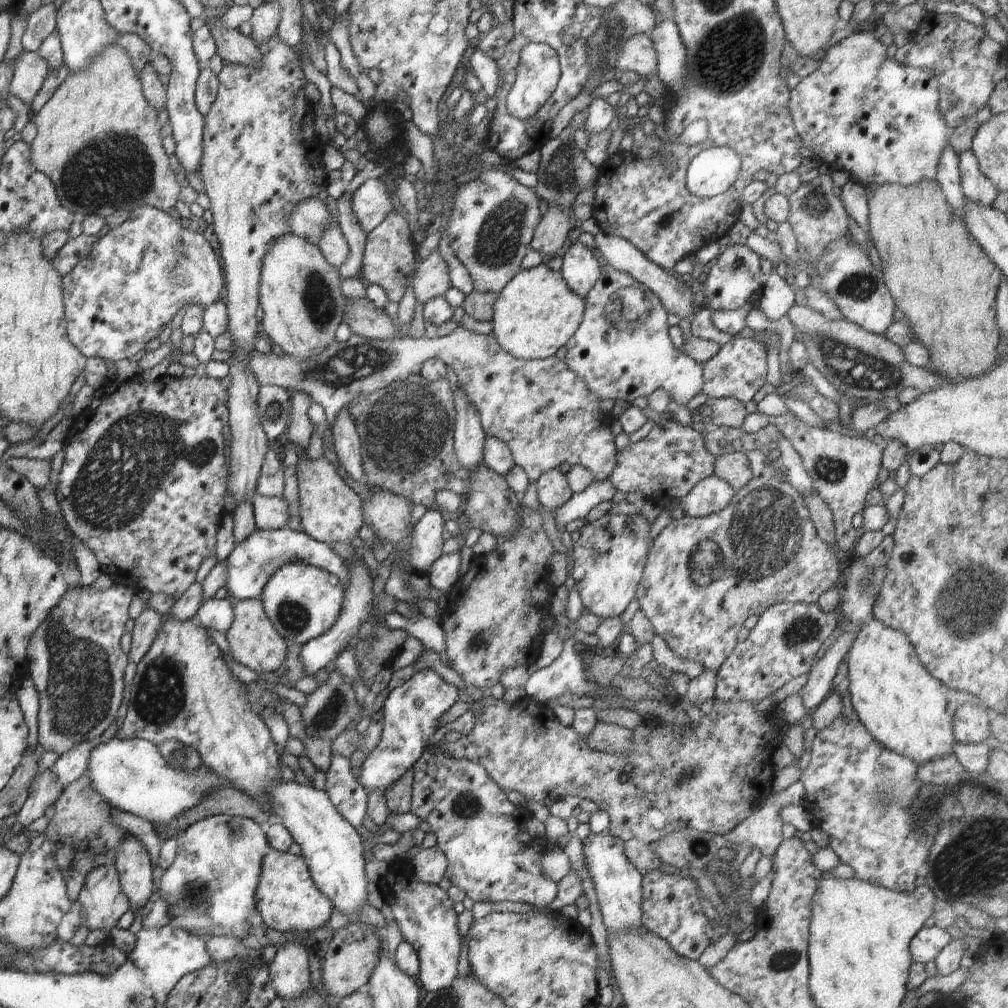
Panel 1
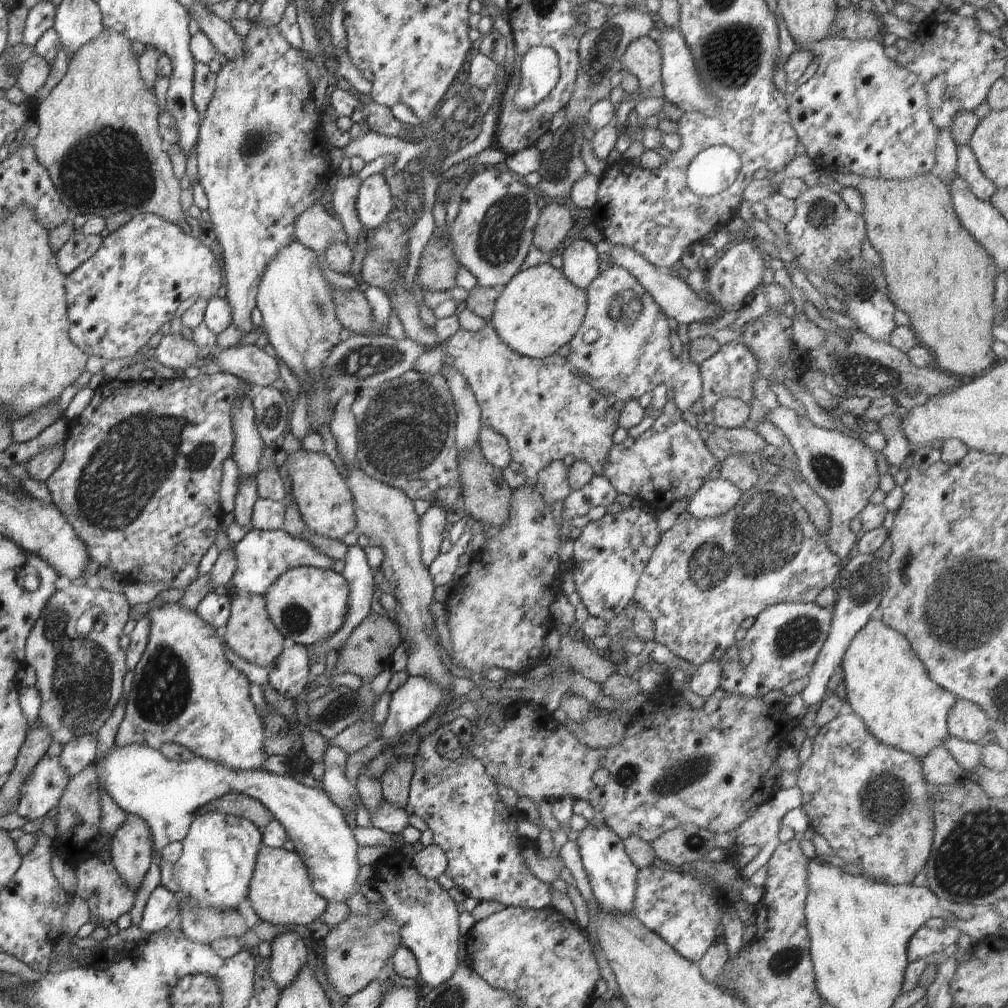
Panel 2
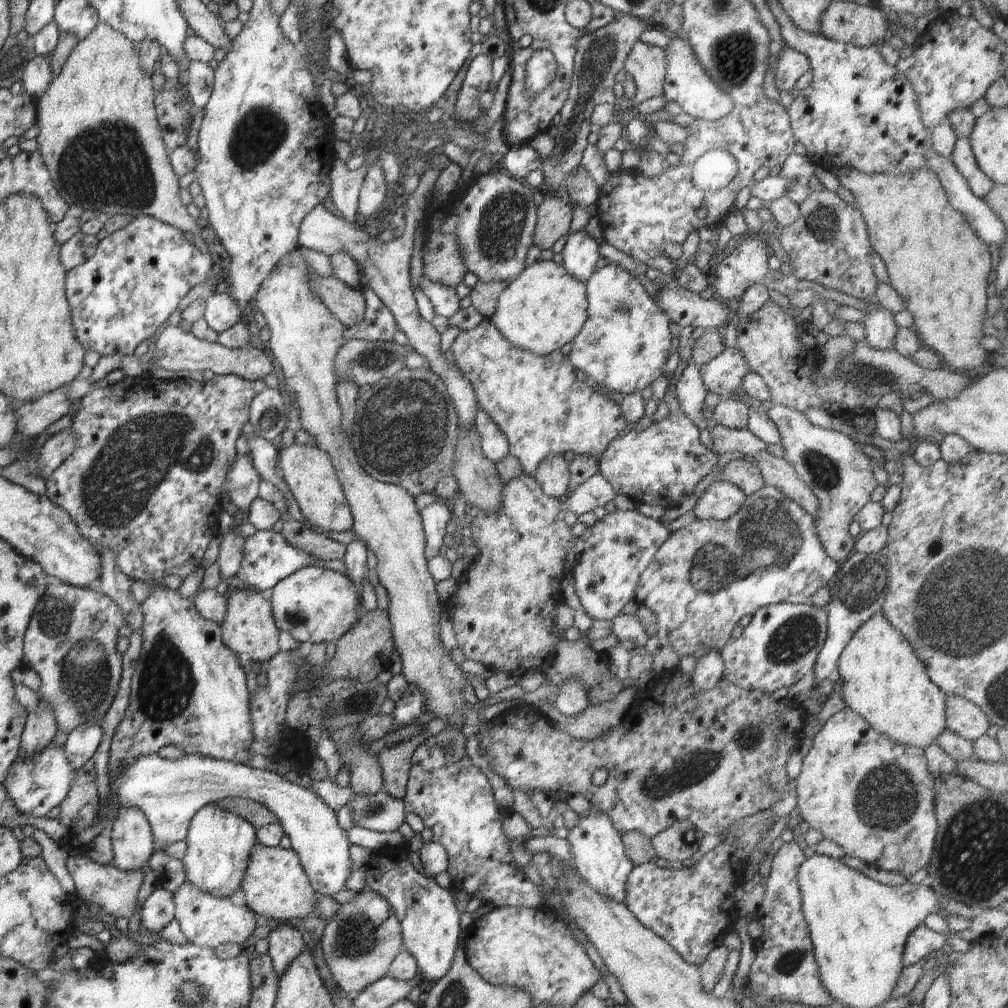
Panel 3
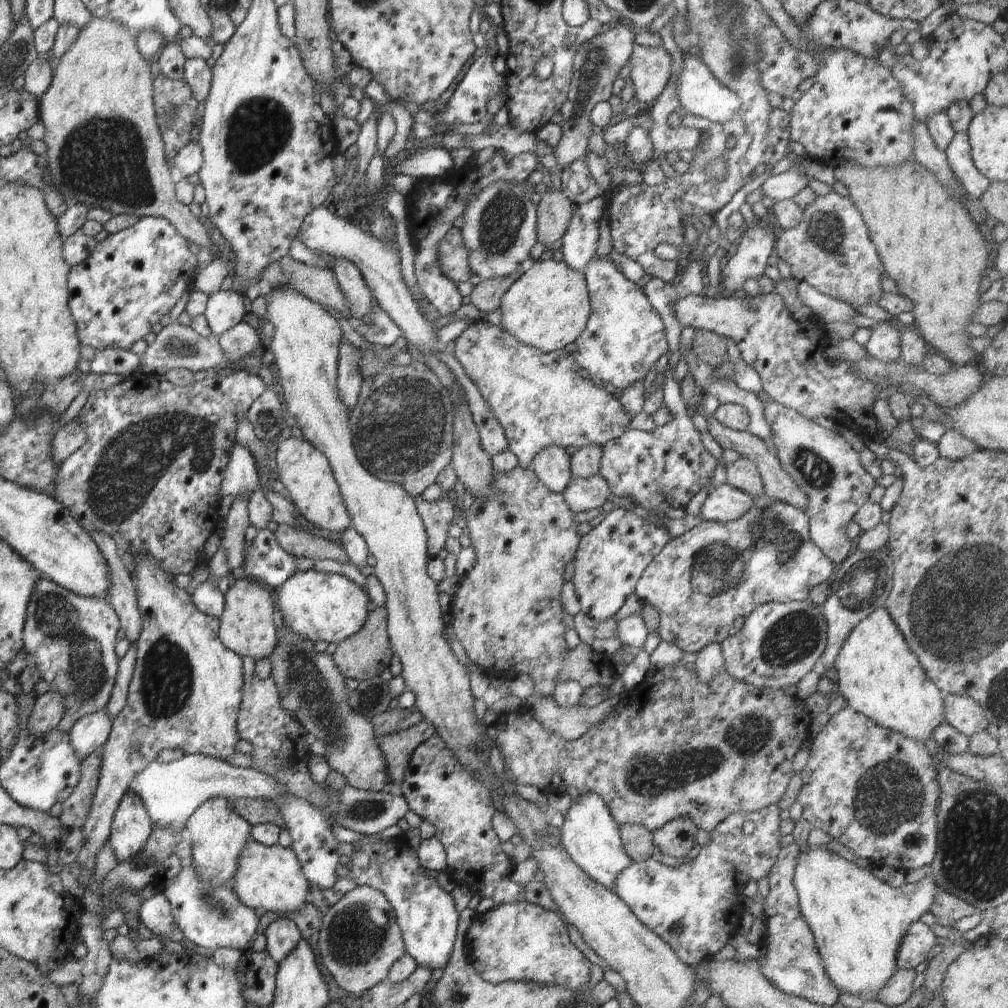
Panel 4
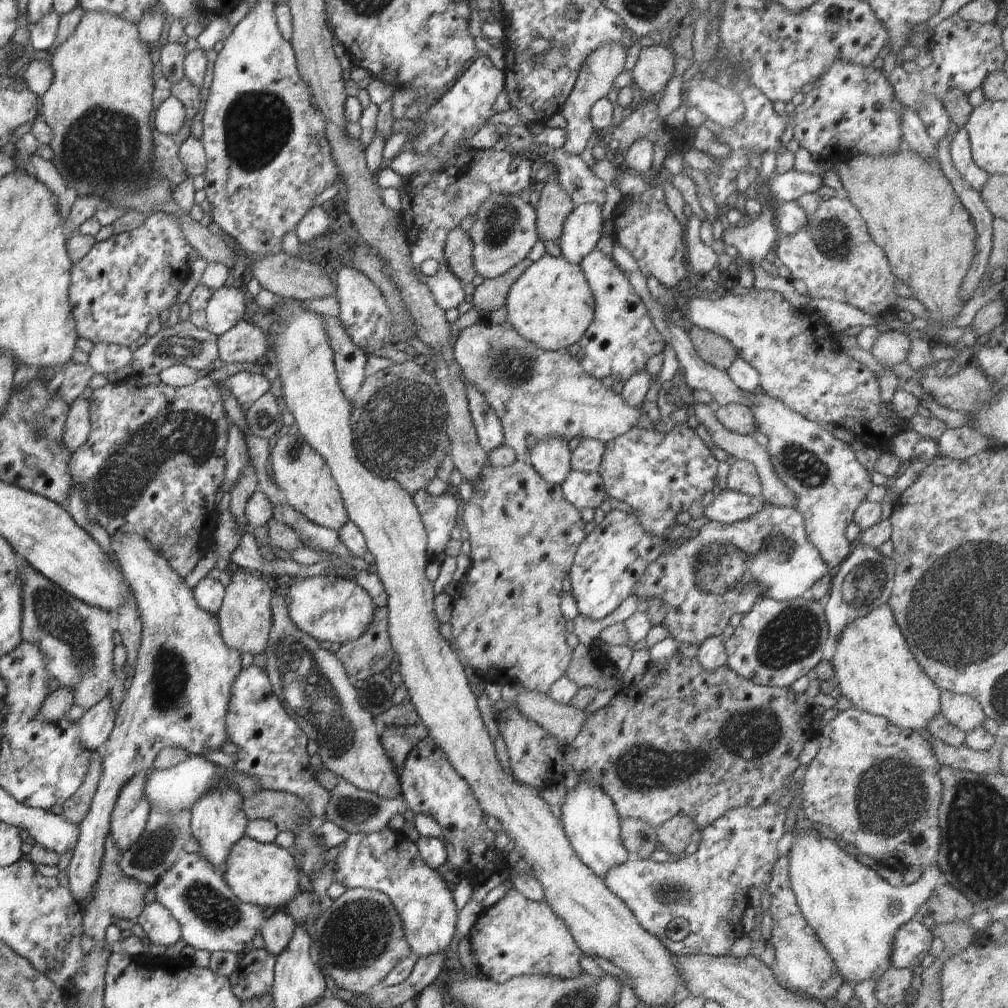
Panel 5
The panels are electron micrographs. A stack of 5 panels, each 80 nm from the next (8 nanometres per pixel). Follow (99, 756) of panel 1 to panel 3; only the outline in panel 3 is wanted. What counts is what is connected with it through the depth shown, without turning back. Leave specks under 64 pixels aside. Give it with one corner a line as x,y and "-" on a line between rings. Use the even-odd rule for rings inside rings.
196,753
176,760
163,759
153,754
138,757
126,767
121,767
112,788
120,805
136,807
148,819
155,840
149,866
155,873
157,886
172,894
187,880
185,868
181,860
170,858
161,848
184,841
192,817
203,806
234,797
265,804
277,816
316,893
328,896
345,889
346,880
350,877
351,842
346,831
338,825
336,812
312,790
299,787
274,771
255,769

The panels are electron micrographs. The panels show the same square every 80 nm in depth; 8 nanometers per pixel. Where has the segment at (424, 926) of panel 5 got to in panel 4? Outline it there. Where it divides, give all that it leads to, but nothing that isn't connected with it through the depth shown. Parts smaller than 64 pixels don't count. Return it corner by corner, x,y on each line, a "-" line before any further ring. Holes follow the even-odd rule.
362,835
352,846
354,851
344,856
343,874
360,887
366,885
384,894
392,905
405,949
418,965
432,970
444,969
453,951
459,921
452,895
438,885
436,877
424,874
417,852
404,838
399,842
378,835

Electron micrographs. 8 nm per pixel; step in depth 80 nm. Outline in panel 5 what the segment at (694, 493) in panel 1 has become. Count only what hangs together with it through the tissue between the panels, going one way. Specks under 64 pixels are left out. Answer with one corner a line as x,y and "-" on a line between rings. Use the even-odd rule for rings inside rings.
730,489
718,492
718,496
705,507
710,521
729,525
745,521
764,508
764,500

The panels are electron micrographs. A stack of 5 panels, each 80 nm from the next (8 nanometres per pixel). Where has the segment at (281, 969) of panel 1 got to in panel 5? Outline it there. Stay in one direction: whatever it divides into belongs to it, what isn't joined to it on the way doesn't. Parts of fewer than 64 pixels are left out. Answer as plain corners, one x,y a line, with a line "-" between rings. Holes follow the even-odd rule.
284,909
276,910
272,916
264,920
260,934
270,954
277,957
286,948
293,937
295,923
295,918

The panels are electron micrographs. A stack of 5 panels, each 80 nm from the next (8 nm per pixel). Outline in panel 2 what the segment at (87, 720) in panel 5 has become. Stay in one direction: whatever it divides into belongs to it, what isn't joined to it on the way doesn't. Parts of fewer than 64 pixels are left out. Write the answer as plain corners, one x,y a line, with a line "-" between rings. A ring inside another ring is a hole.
97,733
76,736
63,746
59,757
61,765
69,774
69,778
76,776
89,764
94,764
96,747

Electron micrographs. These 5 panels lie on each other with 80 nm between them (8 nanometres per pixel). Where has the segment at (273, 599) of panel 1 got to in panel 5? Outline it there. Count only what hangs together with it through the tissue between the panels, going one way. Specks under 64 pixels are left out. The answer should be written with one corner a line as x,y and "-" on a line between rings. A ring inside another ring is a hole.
322,574
302,577
288,590
281,593
289,610
291,621
302,632
318,642
349,643
358,640
370,626
376,607
372,597
352,579
340,574

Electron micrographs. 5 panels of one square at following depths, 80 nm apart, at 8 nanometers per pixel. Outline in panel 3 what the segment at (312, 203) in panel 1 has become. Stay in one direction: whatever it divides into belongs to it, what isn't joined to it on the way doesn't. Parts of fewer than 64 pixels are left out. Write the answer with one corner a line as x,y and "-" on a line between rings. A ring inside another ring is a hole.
438,168
426,170
420,177
419,186
415,192
409,195
404,215
405,231
401,237
391,241
379,241
376,236
370,237
356,224
344,220
342,216
333,215
320,204
316,205
301,222
297,244
300,247
325,254
327,257
336,253
346,253
353,261
356,261
356,264
361,267
360,272
362,272
365,288
371,288
374,294
389,308
394,315
397,328
406,334
409,344
413,346
414,350
428,361
428,368
440,377
455,404
459,416
459,426
469,429
475,426
475,412
479,408
473,386
456,364
448,361
440,350
441,334
436,331
430,321
426,321
418,312
410,283
410,259
412,258
414,232
421,221
426,219
424,214
431,205
432,184
430,184
428,174
434,174
434,172
441,171

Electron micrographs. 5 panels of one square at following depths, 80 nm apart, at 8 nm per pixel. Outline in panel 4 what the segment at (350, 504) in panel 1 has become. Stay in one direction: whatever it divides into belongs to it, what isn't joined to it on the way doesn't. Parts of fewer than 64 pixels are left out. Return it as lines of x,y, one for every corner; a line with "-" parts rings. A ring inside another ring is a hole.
289,437
277,442
274,449
276,456
276,476
285,486
292,504
299,514
308,522
320,529
330,532
342,532
351,526
352,521
348,514
342,493
334,478
328,459
319,450
316,450
306,439

